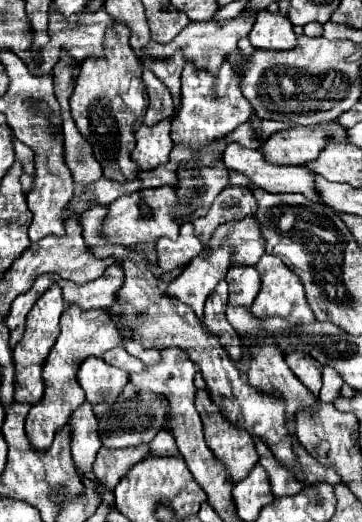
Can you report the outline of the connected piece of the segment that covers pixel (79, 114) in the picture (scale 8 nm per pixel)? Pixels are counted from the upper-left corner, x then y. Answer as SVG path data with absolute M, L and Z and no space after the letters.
M115 24L115 36L107 40L107 48L103 60L85 60L81 64L69 104L81 136L91 144L93 156L103 166L103 176L125 184L129 180L139 180L141 174L139 166L131 160L131 152L135 146L135 128L139 126L135 112L141 112L141 120L145 114L145 86L141 82L143 66L129 46L127 28L123 28L123 24Z

